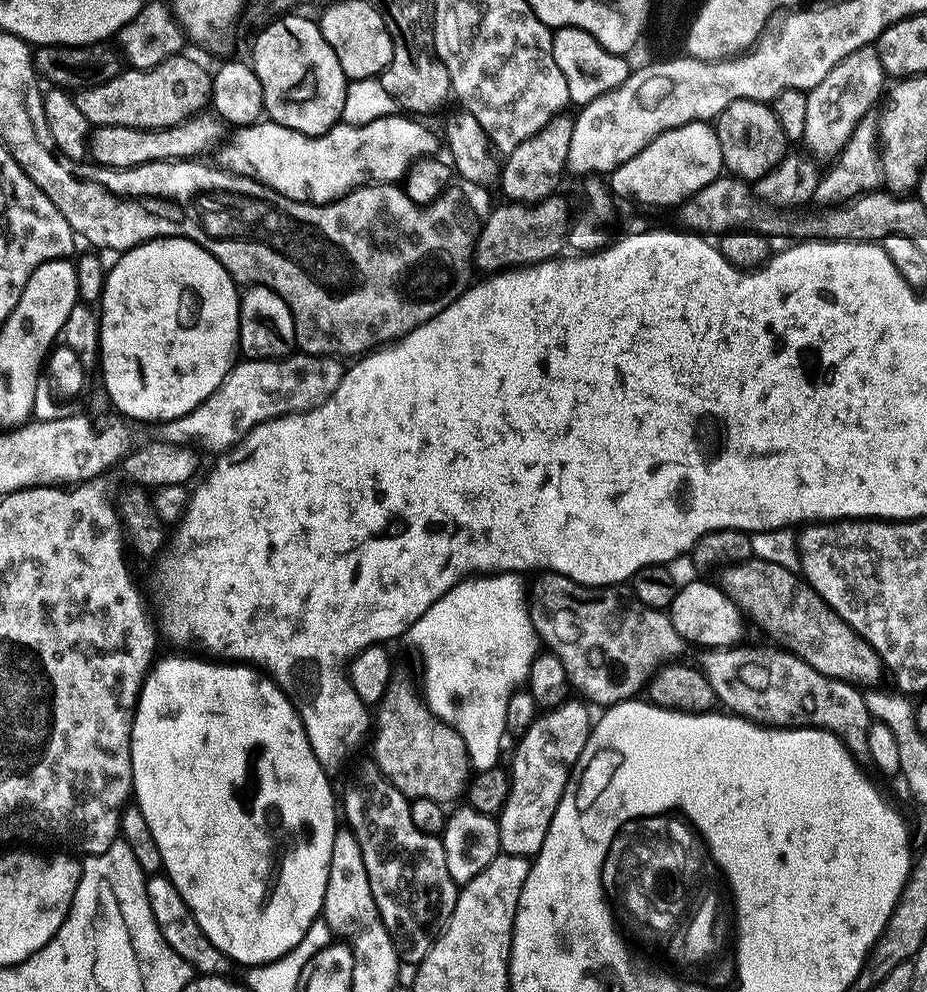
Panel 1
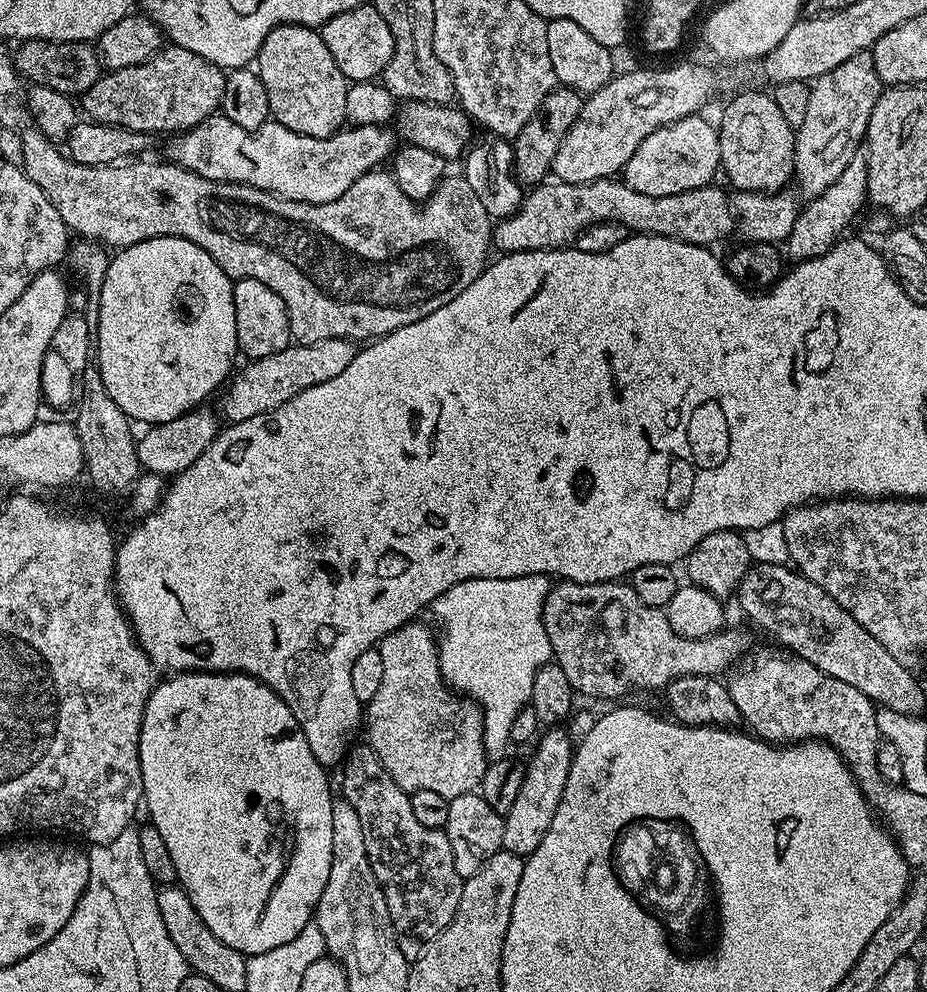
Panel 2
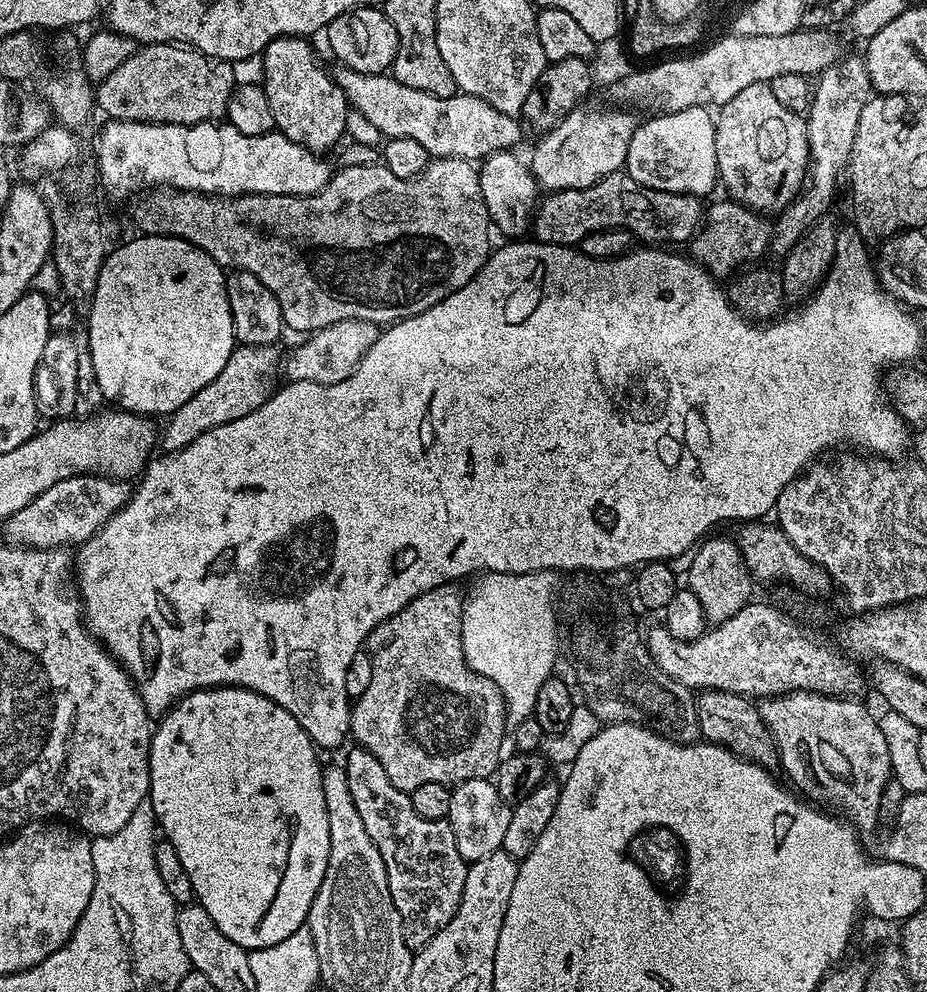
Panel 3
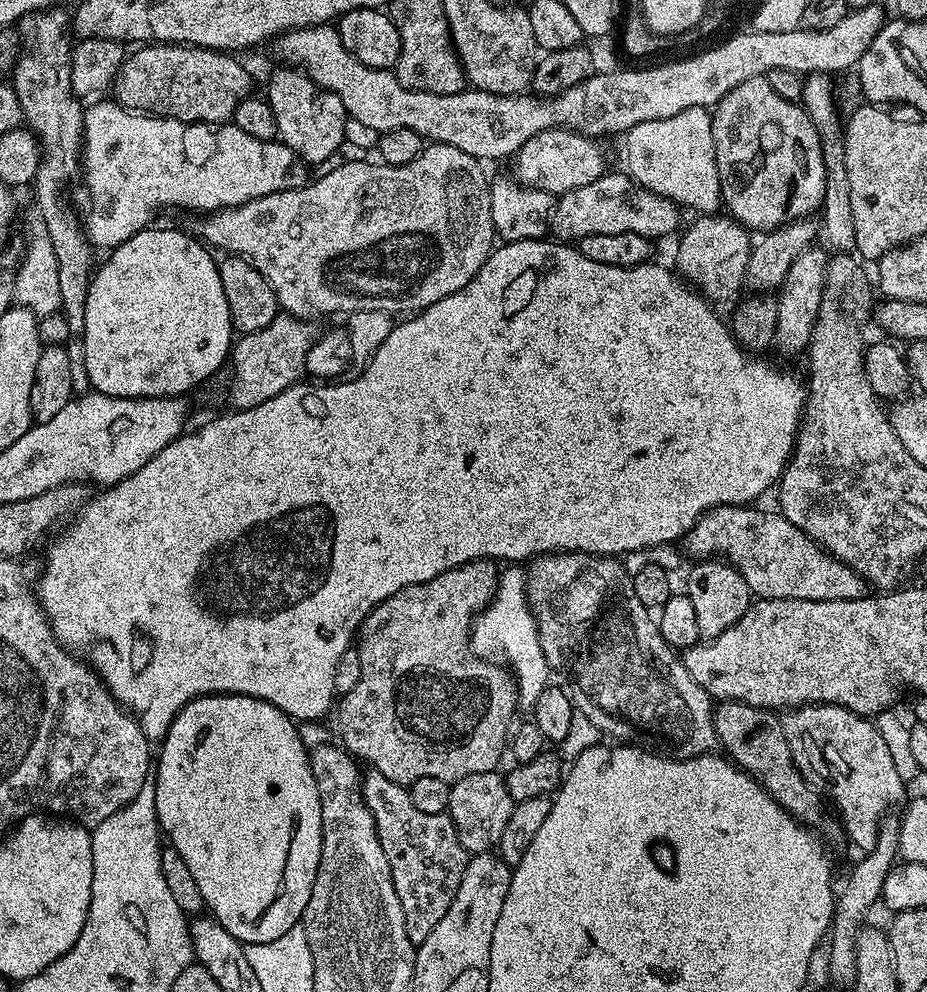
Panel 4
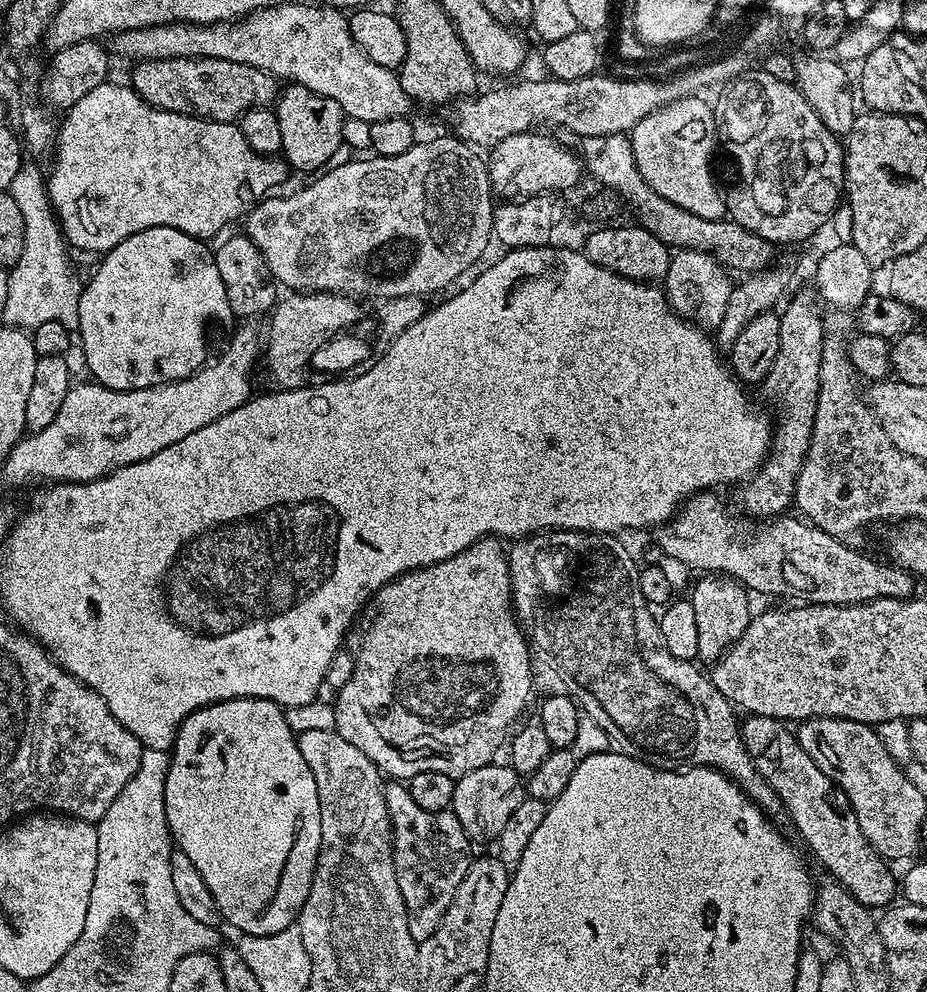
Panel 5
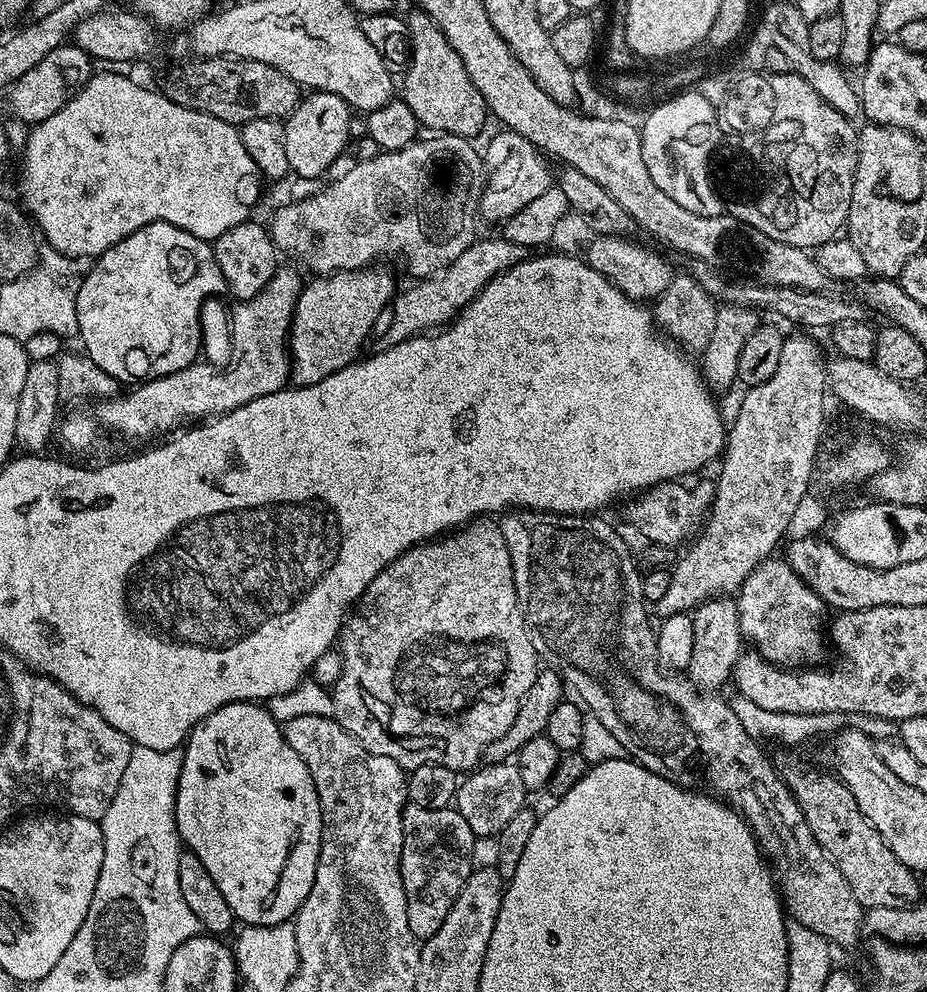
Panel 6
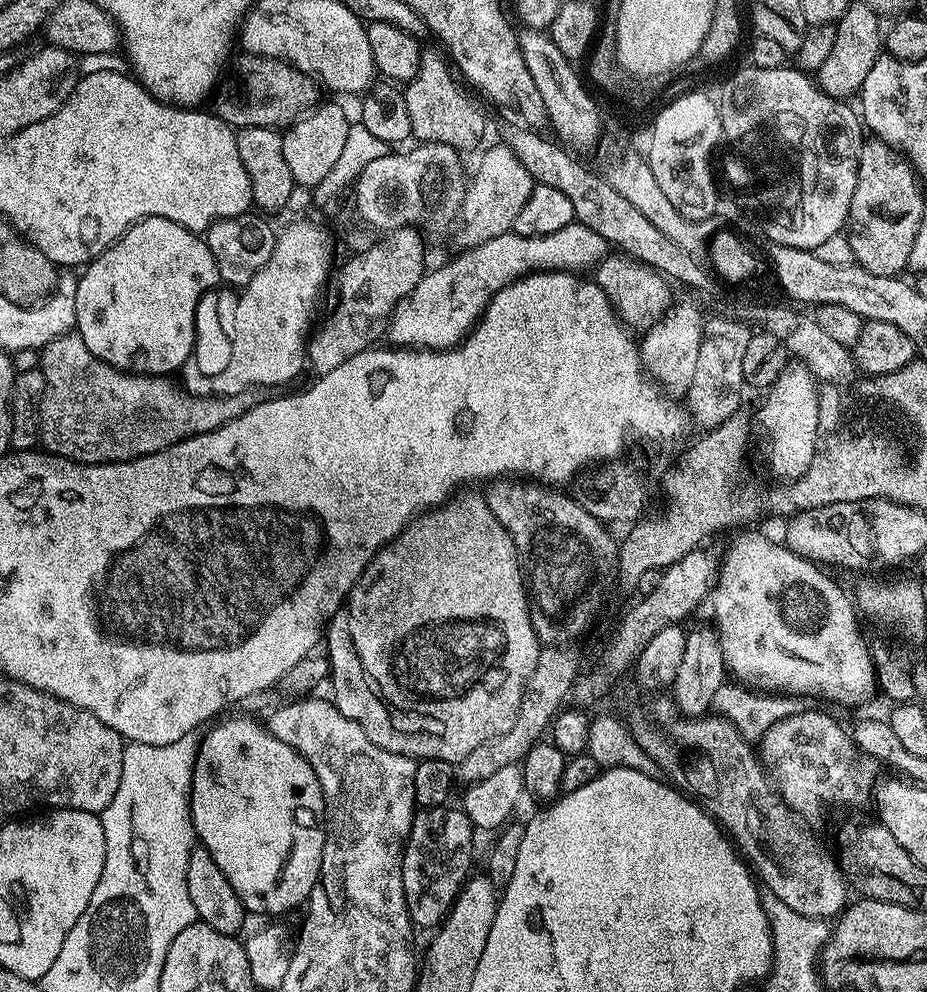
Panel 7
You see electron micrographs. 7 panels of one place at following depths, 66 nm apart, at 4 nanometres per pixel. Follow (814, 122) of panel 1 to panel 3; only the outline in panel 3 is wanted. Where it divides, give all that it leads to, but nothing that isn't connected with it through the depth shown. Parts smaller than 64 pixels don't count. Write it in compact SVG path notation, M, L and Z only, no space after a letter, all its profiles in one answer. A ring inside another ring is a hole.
M863 55L847 56L831 64L815 81L812 105L806 113L808 174L799 196L775 217L770 252L777 258L787 256L789 250L803 238L806 230L810 230L819 220L829 215L828 207L831 206L836 192L836 178L847 169L848 159L852 157L854 133L858 130L858 114L862 114L862 106L866 106L873 91Z

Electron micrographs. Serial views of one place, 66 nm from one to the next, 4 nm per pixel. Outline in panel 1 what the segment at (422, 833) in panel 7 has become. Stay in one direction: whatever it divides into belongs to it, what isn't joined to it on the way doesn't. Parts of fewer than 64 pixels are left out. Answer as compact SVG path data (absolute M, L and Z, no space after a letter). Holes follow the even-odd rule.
M375 759L356 768L342 792L342 816L362 846L378 914L394 942L401 965L421 964L456 905L458 885L446 867L440 836L422 834L410 819L410 800L384 777Z

